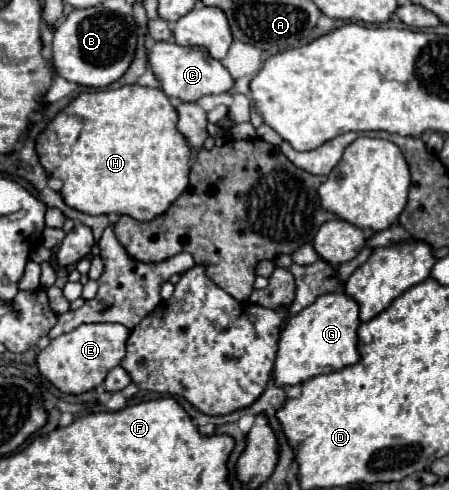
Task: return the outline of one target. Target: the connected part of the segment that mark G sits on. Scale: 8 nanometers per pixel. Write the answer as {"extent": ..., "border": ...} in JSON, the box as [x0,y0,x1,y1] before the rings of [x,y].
{"extent":[273,293,361,387],"border":[[[347,293],[319,295],[299,315],[291,317],[287,327],[283,329],[273,369],[275,383],[281,387],[299,385],[311,377],[355,365],[361,357],[357,351],[359,325],[361,325],[359,303],[353,297],[349,297]]]}

